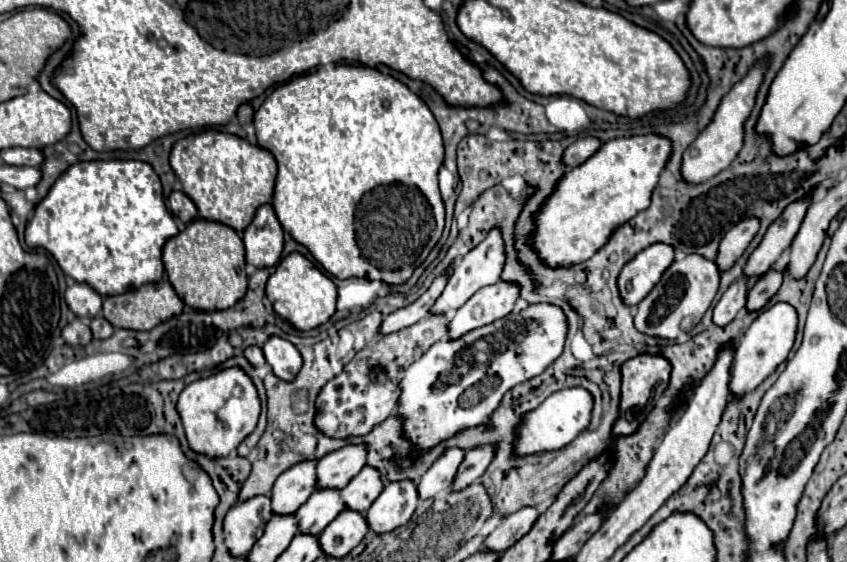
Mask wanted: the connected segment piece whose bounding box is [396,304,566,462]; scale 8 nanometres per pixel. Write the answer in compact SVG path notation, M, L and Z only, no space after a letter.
M532 304L458 340L436 342L406 370L398 386L400 434L412 444L408 460L418 460L440 442L468 428L490 428L490 416L500 406L502 396L512 386L542 374L562 354L564 340L566 318L562 310L552 304Z

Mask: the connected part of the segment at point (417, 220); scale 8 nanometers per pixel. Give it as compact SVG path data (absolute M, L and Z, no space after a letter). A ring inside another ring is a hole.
M340 64L340 66L334 66L334 68L324 68L324 70L314 70L314 72L308 72L308 74L302 74L302 76L296 76L280 86L274 88L274 92L264 100L264 104L256 110L254 114L254 128L256 128L256 140L258 140L258 146L268 150L276 162L278 162L278 178L276 178L276 184L278 184L278 194L276 194L276 188L274 188L274 198L272 198L272 208L284 228L284 232L288 232L296 242L300 242L302 246L308 248L308 252L322 264L322 268L340 278L340 280L346 280L346 278L366 278L366 280L380 280L384 284L404 284L412 272L428 258L428 254L432 252L432 248L436 246L436 242L440 240L442 236L442 230L444 230L444 202L440 198L440 192L438 192L438 168L442 166L444 162L444 146L442 146L442 136L440 136L440 128L432 116L432 112L428 110L428 106L414 94L410 92L402 82L398 82L396 78L392 78L390 74L382 74L380 70L376 68L368 68L368 66L350 66L350 64ZM396 184L402 184L400 188L416 188L418 194L422 196L406 196L406 210L400 212L400 224L396 224L398 228L382 228L386 224L382 224L382 216L386 218L384 222L392 222L396 216L390 212L388 214L388 204L372 204L372 196L368 200L368 208L366 208L366 196L372 194L372 190L376 188L388 188L388 186L396 186Z

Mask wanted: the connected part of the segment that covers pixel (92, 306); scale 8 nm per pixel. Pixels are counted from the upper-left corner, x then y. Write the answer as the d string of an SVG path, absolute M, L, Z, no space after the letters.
M72 284L66 290L64 298L68 308L82 320L92 320L102 310L102 296L94 292L88 284Z

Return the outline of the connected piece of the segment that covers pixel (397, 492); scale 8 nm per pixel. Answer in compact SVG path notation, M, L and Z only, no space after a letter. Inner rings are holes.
M410 480L390 482L366 510L364 518L372 532L384 534L406 524L418 504L416 486Z

